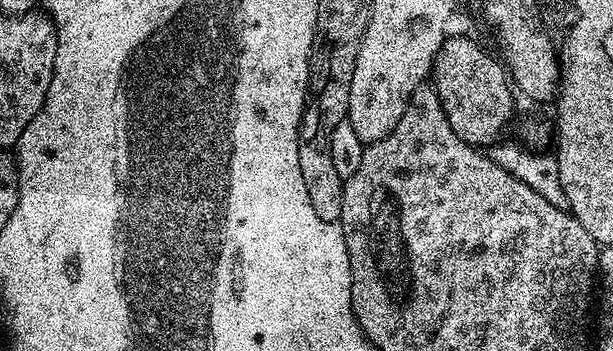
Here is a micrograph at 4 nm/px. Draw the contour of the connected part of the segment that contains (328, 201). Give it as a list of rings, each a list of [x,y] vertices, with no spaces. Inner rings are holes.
[[[345,91],[345,101],[347,103],[337,103],[337,107],[333,107],[333,115],[329,115],[329,111],[325,111],[325,99],[321,99],[321,96],[312,98],[302,116],[301,132],[298,135],[299,169],[307,186],[308,197],[311,198],[315,213],[319,214],[321,220],[328,223],[338,222],[342,213],[344,180],[337,175],[333,166],[330,139],[335,127],[348,118],[350,103],[348,91]],[[329,119],[333,119],[333,123],[329,123]]]

